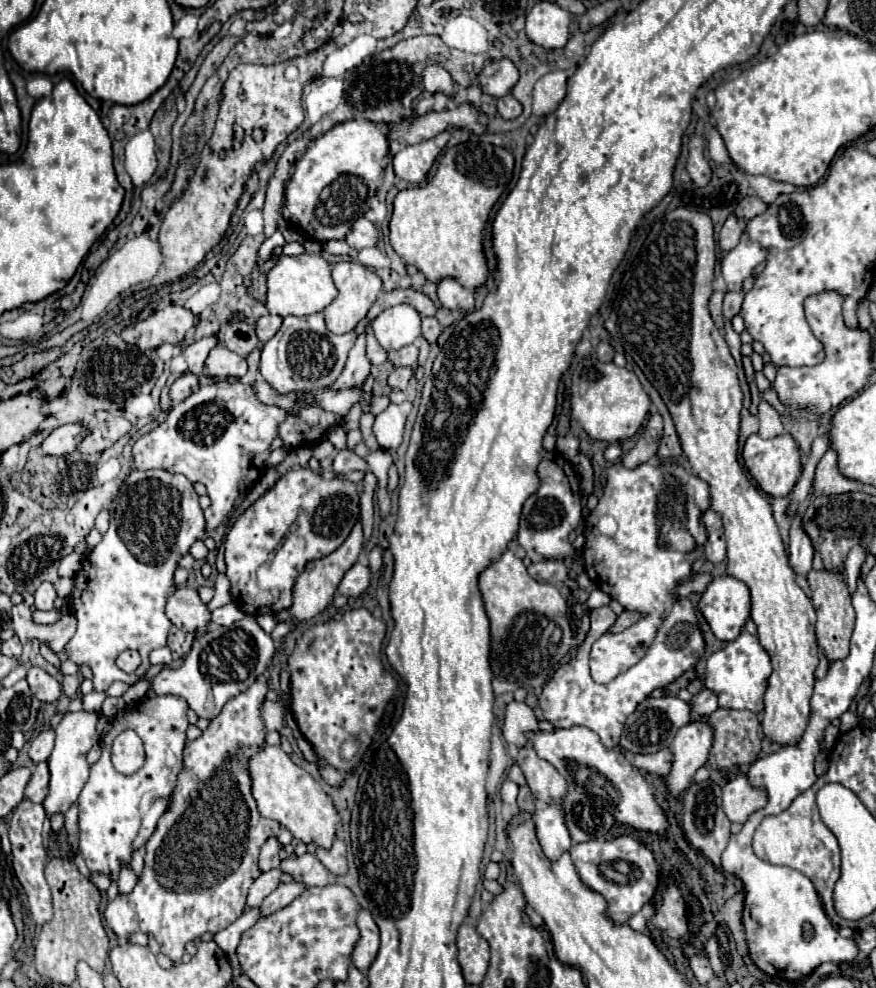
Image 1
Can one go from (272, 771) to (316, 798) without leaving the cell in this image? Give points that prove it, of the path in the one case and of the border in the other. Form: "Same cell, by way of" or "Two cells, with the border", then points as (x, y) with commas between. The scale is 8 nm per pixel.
Same cell, by way of (293, 787)

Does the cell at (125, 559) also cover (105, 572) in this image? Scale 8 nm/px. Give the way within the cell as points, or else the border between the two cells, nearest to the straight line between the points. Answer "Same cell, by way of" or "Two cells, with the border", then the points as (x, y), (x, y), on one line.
Same cell, by way of (118, 570)

